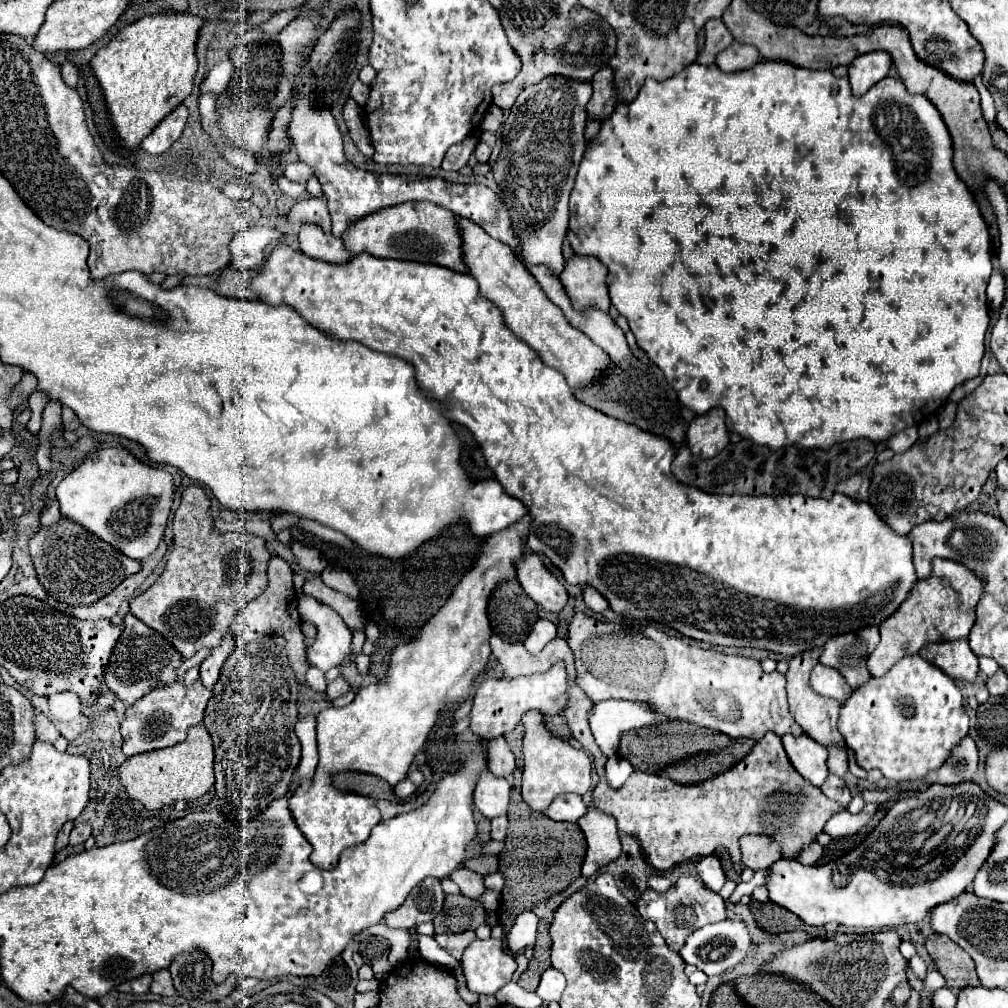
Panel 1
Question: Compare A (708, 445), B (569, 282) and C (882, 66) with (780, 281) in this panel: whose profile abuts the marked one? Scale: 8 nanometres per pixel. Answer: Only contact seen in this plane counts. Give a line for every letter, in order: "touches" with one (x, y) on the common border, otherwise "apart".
A: touches (723, 410)
B: touches (606, 272)
C: touches (864, 92)

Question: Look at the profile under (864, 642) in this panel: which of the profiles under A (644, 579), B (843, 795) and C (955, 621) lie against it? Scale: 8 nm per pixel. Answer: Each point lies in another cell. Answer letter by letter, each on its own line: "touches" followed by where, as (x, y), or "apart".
A: touches (849, 632)
B: apart
C: touches (873, 651)

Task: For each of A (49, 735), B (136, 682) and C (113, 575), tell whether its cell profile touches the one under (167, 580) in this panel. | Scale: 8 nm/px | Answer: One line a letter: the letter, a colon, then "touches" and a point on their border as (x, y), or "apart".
A: apart
B: touches (158, 632)
C: apart

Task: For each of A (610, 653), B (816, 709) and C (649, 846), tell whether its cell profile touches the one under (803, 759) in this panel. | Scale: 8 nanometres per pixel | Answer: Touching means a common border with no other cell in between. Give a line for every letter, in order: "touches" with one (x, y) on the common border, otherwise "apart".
A: touches (792, 734)
B: touches (815, 740)
C: touches (793, 767)

